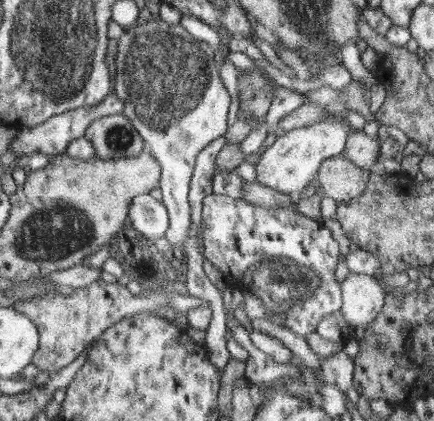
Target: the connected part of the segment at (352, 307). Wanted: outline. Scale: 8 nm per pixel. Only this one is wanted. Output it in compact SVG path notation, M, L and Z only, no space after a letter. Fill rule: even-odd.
M351 273L343 282L343 313L353 326L369 325L385 305L385 291L373 275Z

